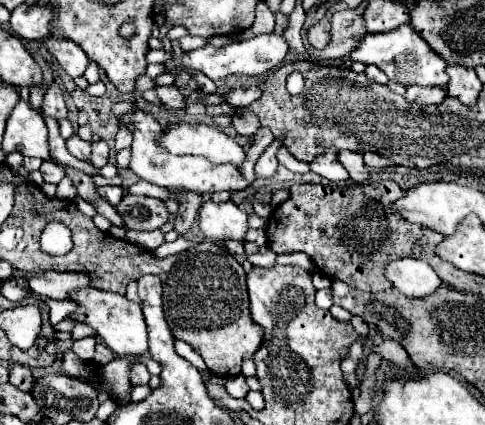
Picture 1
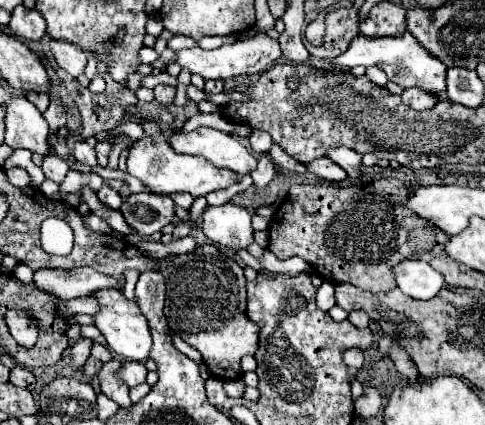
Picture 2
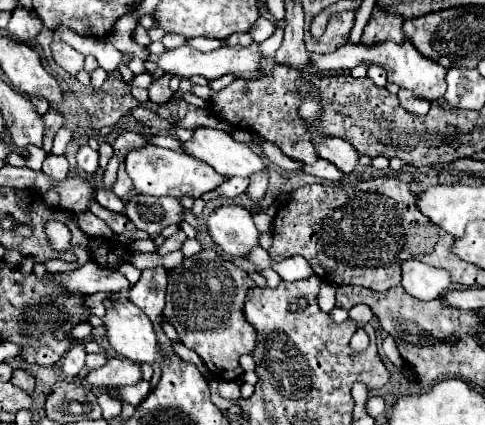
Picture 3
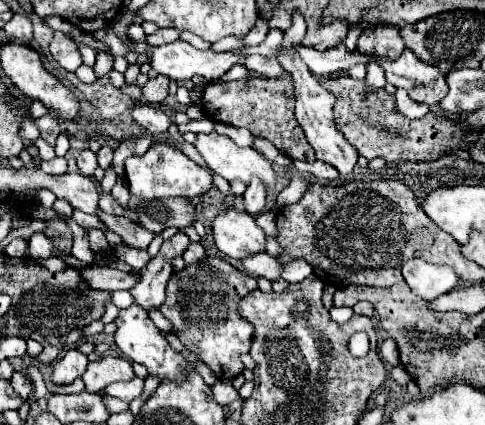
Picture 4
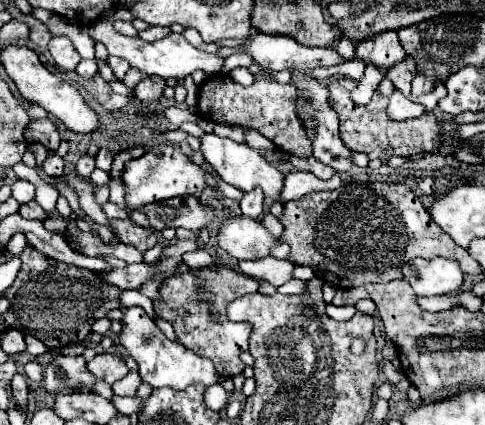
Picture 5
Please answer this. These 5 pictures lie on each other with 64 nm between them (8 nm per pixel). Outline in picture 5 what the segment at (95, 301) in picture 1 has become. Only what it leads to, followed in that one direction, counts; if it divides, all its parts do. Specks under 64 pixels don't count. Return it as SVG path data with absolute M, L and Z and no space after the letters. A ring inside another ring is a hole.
M132 306L132 308L124 310L120 344L126 348L128 356L132 356L136 360L142 380L146 384L154 386L154 388L170 386L170 388L176 388L176 390L184 390L192 382L212 386L220 378L216 374L214 366L208 364L208 360L204 360L202 356L196 356L194 352L188 352L188 348L184 348L180 342L168 340L162 334L162 330L156 326L156 322L140 306Z

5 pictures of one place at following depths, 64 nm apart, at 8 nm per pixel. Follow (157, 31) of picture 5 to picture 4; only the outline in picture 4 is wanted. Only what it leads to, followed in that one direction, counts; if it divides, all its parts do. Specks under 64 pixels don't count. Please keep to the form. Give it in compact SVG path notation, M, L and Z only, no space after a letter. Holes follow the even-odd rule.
M160 28L156 34L152 34L152 36L148 36L148 44L152 44L152 46L160 46L160 44L170 44L170 42L174 42L174 40L180 40L180 36L178 36L178 30L172 30L172 28Z

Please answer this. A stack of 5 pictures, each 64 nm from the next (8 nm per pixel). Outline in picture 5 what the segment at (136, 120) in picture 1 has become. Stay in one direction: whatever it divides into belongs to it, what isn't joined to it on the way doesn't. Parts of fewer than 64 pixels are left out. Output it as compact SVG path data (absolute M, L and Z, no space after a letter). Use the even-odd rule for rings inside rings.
M160 144L148 150L142 158L128 160L122 180L126 186L128 208L142 208L144 204L168 200L174 196L196 196L206 188L204 170L196 166L178 146L170 146L170 144Z

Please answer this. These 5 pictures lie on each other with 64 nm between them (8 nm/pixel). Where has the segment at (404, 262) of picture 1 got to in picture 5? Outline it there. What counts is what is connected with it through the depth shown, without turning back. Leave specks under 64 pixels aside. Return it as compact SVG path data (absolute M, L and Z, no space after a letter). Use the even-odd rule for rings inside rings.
M416 258L406 262L402 270L418 296L452 294L464 286L464 274L454 260Z

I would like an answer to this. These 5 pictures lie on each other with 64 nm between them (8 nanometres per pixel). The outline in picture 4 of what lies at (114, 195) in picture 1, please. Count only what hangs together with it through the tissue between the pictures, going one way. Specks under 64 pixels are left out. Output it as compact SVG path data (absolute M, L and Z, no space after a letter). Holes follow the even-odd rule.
M100 194L100 202L98 206L108 212L108 214L114 214L114 216L124 216L124 208L112 198L112 194Z

